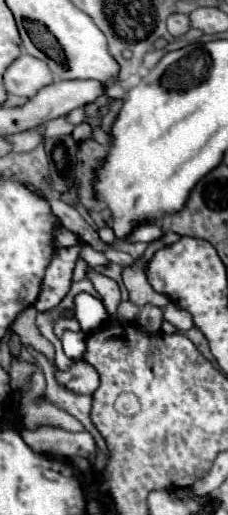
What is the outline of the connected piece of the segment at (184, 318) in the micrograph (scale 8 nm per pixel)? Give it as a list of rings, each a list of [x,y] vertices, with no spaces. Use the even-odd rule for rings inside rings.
[[[169,303],[169,305],[163,309],[163,313],[165,313],[165,319],[167,319],[169,323],[173,323],[179,331],[189,331],[189,329],[193,327],[191,315],[189,315],[187,311],[183,311],[183,309],[177,309],[173,303]]]

